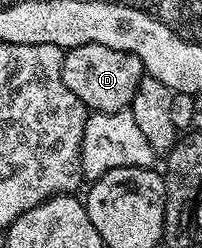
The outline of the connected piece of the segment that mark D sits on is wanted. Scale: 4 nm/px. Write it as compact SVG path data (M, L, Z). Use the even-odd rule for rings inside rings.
M88 43L71 47L63 57L63 85L83 101L90 112L115 113L126 110L132 104L139 81L145 78L145 67L139 57L130 51L111 49L111 45Z

